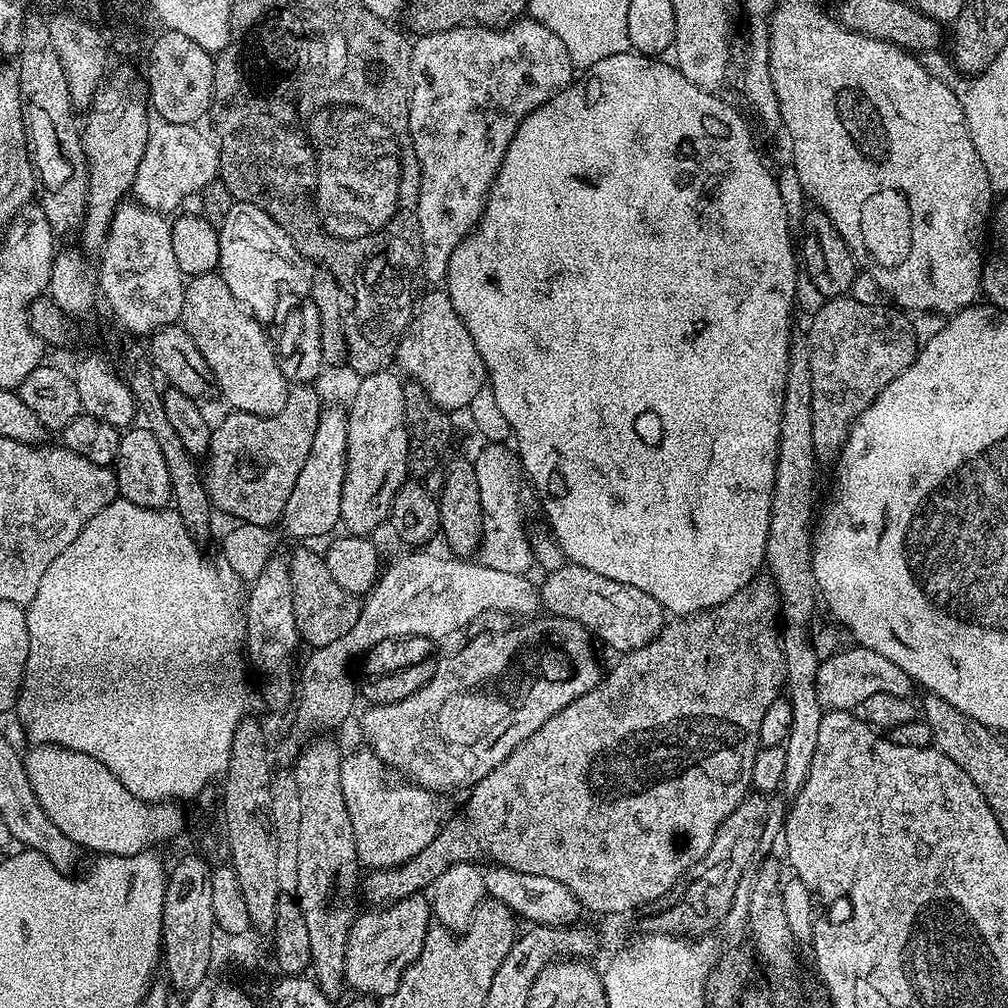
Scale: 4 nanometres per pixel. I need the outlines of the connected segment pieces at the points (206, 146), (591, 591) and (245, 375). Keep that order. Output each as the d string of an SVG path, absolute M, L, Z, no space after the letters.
M156 122L148 129L148 141L131 191L144 208L161 214L175 213L186 194L194 194L220 175L220 150L217 141L195 124Z
M566 562L558 570L547 573L543 577L544 584L539 585L540 603L551 615L570 618L574 622L582 622L584 628L592 633L597 641L609 644L616 654L633 652L646 646L664 629L666 613L650 594L642 594L635 586L626 586L622 582L614 582L614 578L602 578L602 574L594 574L594 570L586 570L582 566Z
M207 272L201 276L193 276L185 283L179 323L186 334L194 338L194 346L198 346L206 366L214 374L219 395L224 395L229 409L255 416L273 416L278 414L278 410L282 410L282 406L286 406L290 385L280 369L278 352L272 349L272 344L268 341L268 332L264 329L267 327L261 321L255 320L251 312L237 302L234 294L230 294L230 286L226 286L220 275Z

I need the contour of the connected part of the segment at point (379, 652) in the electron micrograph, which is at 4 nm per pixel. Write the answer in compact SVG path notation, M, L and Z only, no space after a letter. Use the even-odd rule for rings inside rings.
M398 636L395 640L383 640L364 653L358 668L358 692L368 699L369 705L389 704L402 698L410 698L414 690L426 686L434 674L438 652L435 652L433 641L424 640L421 636Z

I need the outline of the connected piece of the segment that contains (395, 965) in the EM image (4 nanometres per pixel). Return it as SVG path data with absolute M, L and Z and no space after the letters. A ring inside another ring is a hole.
M424 894L407 896L393 904L361 911L348 932L344 982L364 998L391 998L402 982L402 974L418 958L433 923L432 906Z

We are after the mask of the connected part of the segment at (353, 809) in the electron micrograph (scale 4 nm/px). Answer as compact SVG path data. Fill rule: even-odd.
M347 753L340 762L342 798L346 798L346 810L350 810L350 822L354 825L356 853L368 870L400 867L414 854L426 850L442 827L433 793L407 782L387 784L380 777L384 771L384 763L371 754Z

